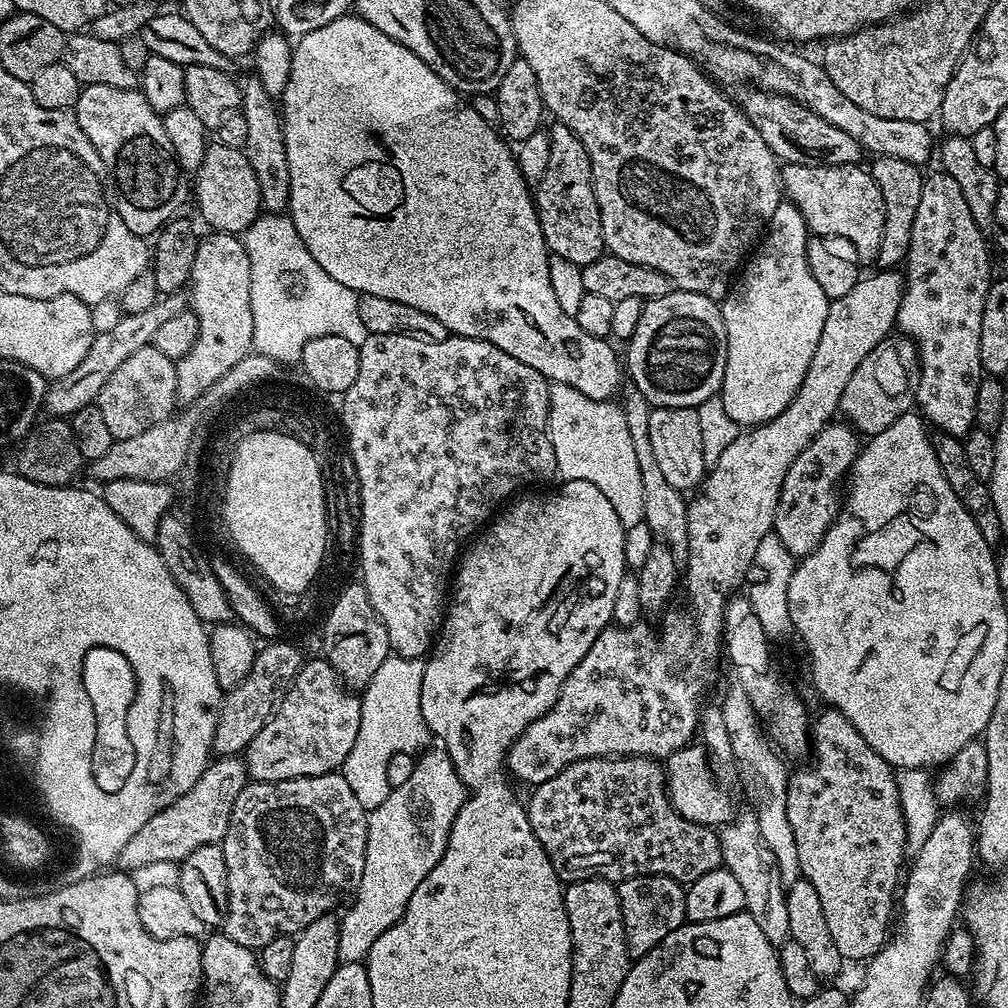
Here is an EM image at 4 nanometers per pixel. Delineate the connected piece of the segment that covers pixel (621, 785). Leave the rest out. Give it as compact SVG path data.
M599 756L598 758L586 758L566 766L566 770L554 774L554 778L535 785L531 792L532 797L526 800L530 830L534 834L534 838L538 838L542 850L546 850L546 854L552 860L554 870L560 875L561 881L571 882L583 877L585 880L599 878L619 882L621 880L629 880L635 876L669 876L672 880L678 880L681 884L687 886L692 884L694 880L702 878L702 874L721 867L723 852L720 849L720 838L717 829L707 824L690 822L686 818L682 818L682 814L678 814L674 810L674 806L668 800L666 772L659 759L650 756Z

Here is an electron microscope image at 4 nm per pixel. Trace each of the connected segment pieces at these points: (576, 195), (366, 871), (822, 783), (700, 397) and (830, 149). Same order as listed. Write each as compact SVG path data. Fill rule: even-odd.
M559 122L553 125L550 128L550 162L546 165L546 174L542 174L540 183L534 188L536 213L549 253L583 266L606 252L602 218L598 214L598 198L594 196L592 185L590 154L586 154L586 146L578 142L574 130Z
M436 746L436 749L434 748L435 747L431 750L425 751L423 755L417 759L414 771L410 774L410 779L406 781L403 786L391 789L386 798L386 802L382 802L382 806L378 806L373 810L373 812L368 813L368 829L366 830L366 862L362 866L362 878L354 890L354 895L351 897L353 900L352 905L348 908L348 913L346 913L345 916L341 915L339 917L340 933L338 934L338 954L343 963L359 964L367 961L368 955L370 954L370 946L374 946L374 942L378 942L378 938L382 938L382 934L386 930L390 930L390 926L394 926L394 922L398 922L402 918L402 914L406 910L406 906L410 902L414 890L418 890L418 886L422 886L426 874L430 874L430 870L434 870L434 866L438 866L438 862L446 850L448 839L450 838L450 830L454 826L454 818L458 818L458 810L462 810L462 806L466 799L466 789L462 782L462 778L458 774L458 770L454 766L454 762L450 757L448 757L448 753L444 751L443 747Z
M825 707L824 713L820 717L813 719L810 724L812 734L812 743L810 745L810 756L812 764L808 764L805 768L800 768L791 773L789 778L789 797L786 801L786 814L789 816L790 826L793 827L794 841L798 846L798 862L800 863L800 871L814 886L814 890L818 890L818 898L822 902L822 910L826 914L826 926L830 926L830 935L834 937L834 946L838 946L838 954L845 960L861 960L867 962L884 947L890 936L890 928L888 932L888 923L894 920L894 897L898 892L898 881L902 876L902 868L900 872L900 863L906 857L907 828L904 825L903 808L900 805L900 790L896 785L896 775L892 765L887 764L885 760L878 755L870 746L870 742L866 742L866 738L862 738L862 734L858 734L858 730L854 730L854 726L850 726L850 722L846 718L846 714L842 714L836 708Z
M674 290L662 298L645 303L638 330L627 341L626 372L631 383L642 392L648 403L658 408L699 408L711 396L719 393L726 370L726 326L721 305L709 296Z
M740 86L735 89L734 99L750 118L754 130L762 134L762 142L770 146L776 159L784 164L860 164L866 149L846 130L828 124L814 110L810 110L798 100L789 96L779 96L777 92L765 92L755 86Z

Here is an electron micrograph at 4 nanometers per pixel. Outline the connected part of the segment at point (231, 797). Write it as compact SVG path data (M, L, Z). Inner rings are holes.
M221 756L209 763L207 770L170 806L166 806L158 814L154 814L122 846L119 867L131 870L138 866L147 866L149 862L179 862L198 846L220 844L226 830L230 826L230 814L234 810L234 802L240 791L250 783L250 777L245 761L240 756Z

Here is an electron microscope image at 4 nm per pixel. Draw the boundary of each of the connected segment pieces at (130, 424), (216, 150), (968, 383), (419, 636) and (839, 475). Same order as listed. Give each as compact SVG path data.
M151 346L138 350L138 354L130 354L130 358L126 358L126 362L122 362L110 378L106 378L106 384L102 386L95 403L110 425L113 440L134 438L134 434L142 434L142 430L158 426L158 422L173 415L178 404L176 361L166 358L162 350Z
M219 142L209 143L202 158L202 166L194 174L194 200L200 216L209 225L209 229L218 232L243 234L257 217L261 215L258 178L246 158L243 148L226 146Z
M936 170L933 176L925 175L922 199L918 202L918 214L914 214L914 230L910 234L904 293L898 306L896 328L914 341L920 357L920 385L916 387L919 411L933 429L961 438L973 431L976 422L976 399L982 379L978 354L982 306L986 306L986 290L994 279L984 236L978 222L974 222L974 214L970 214L970 206L966 206L966 198L962 198L958 182L943 170Z
M406 334L369 335L359 349L358 378L354 378L354 386L350 386L350 390L346 390L342 394L344 409L339 409L338 412L347 435L349 453L357 470L357 480L360 483L358 527L358 562L360 558L360 566L358 565L358 572L362 577L364 589L368 591L370 606L374 606L378 618L382 618L382 622L386 626L389 649L402 658L419 660L429 655L430 649L441 631L442 621L446 615L446 593L450 588L450 577L453 575L454 565L457 563L462 549L469 543L470 537L505 501L524 490L519 490L519 488L524 488L527 484L536 484L539 480L548 480L551 476L557 475L554 446L548 437L550 381L542 374L538 374L538 370L534 370L534 366L526 366L526 362L518 362L518 358L510 358L510 354L506 354L506 350L498 350L498 346L485 340L475 340L465 336L450 334L442 342L426 342L419 340L416 336L407 336Z
M833 422L826 425L814 437L810 446L806 446L806 450L802 450L802 454L798 454L798 458L794 458L794 462L786 470L786 478L782 482L782 490L778 498L774 534L782 542L782 546L790 550L794 558L803 558L812 553L822 542L832 523L836 521L836 515L840 513L842 507L842 485L852 470L852 463L860 457L861 449L861 433L847 422Z

